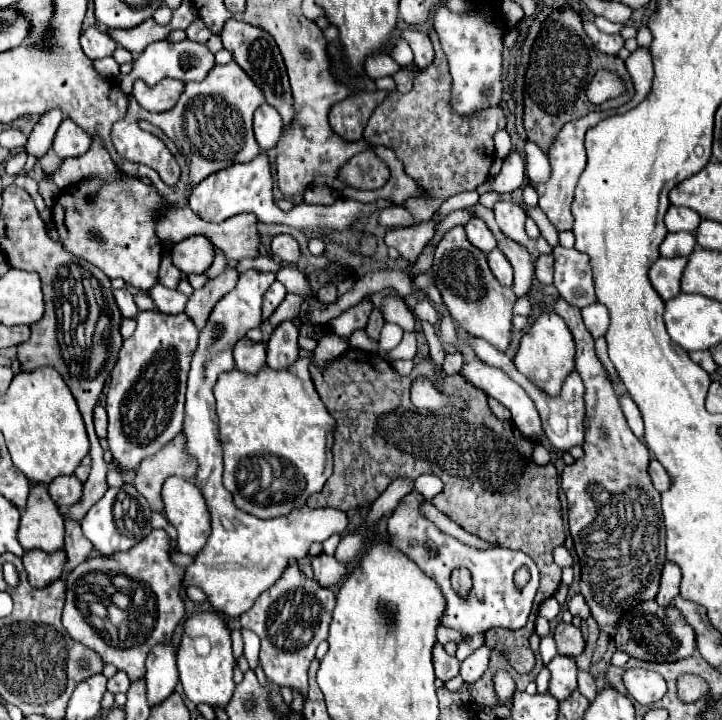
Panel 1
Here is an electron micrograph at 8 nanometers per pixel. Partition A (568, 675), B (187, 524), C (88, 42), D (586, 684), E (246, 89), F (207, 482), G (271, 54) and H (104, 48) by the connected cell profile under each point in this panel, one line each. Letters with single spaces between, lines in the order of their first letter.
A
B
C H
D
E
F
G

